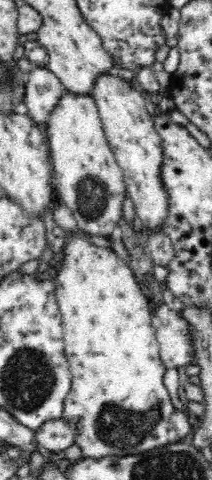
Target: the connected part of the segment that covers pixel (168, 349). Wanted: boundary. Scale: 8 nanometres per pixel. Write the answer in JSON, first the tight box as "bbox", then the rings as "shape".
{"bbox":[153,304,193,369],"shape":[[[166,304],[153,310],[153,328],[157,348],[166,369],[179,369],[193,363],[193,342],[189,336],[190,324]]]}

